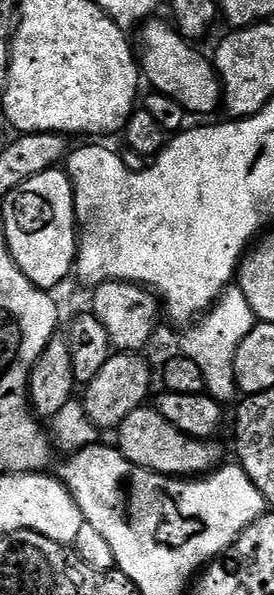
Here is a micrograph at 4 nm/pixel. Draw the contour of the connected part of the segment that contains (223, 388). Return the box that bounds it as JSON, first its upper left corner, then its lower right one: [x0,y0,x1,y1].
[182,286,256,406]

